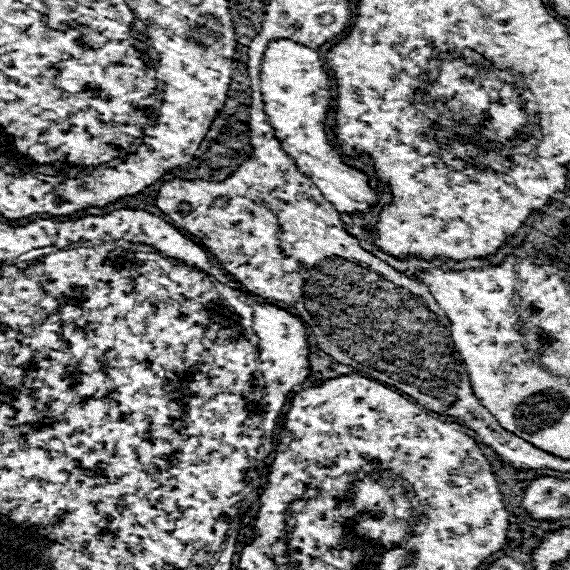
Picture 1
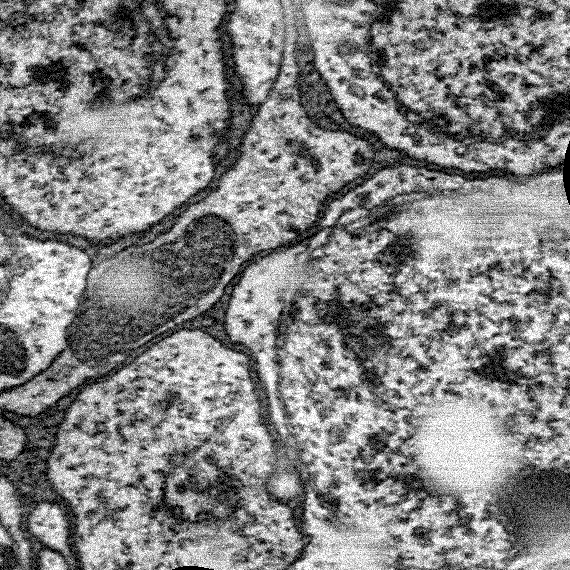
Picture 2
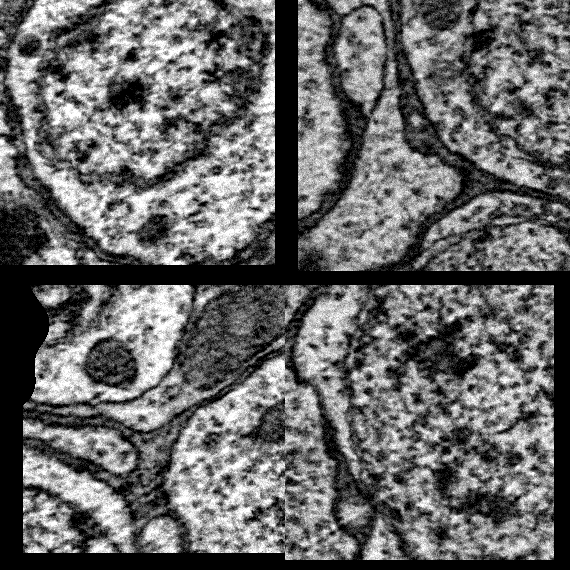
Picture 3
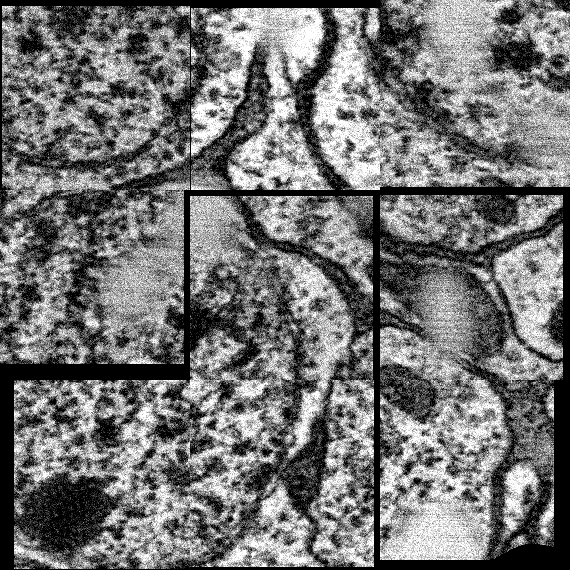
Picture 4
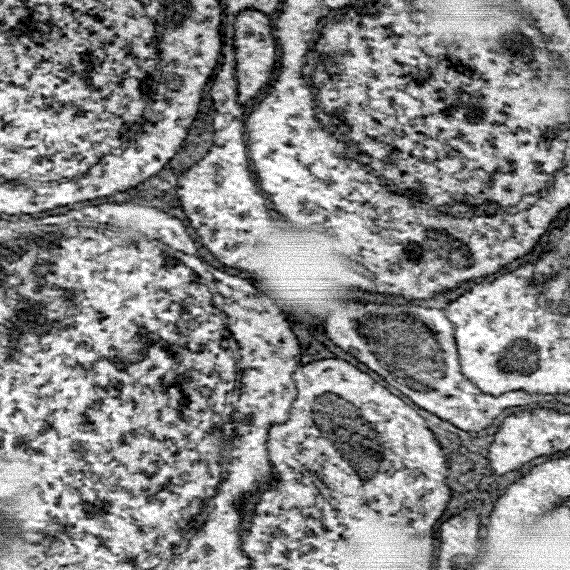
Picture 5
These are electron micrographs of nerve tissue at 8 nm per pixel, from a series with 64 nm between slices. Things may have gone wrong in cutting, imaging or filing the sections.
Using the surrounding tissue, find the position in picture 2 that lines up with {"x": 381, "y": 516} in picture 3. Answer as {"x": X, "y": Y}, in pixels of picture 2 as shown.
{"x": 308, "y": 490}

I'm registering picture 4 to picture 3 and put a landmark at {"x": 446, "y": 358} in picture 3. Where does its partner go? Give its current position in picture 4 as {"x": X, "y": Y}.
{"x": 197, "y": 338}

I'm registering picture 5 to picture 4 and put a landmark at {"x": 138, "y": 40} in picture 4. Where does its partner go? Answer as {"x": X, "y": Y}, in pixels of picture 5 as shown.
{"x": 86, "y": 58}

